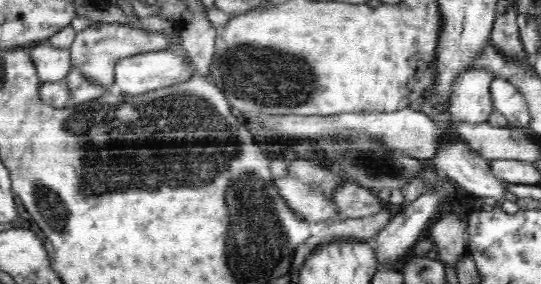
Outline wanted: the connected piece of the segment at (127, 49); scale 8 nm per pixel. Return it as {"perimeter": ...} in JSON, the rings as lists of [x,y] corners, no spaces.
{"perimeter":[[[97,22],[93,26],[85,26],[85,30],[76,32],[75,40],[70,46],[70,64],[83,75],[87,81],[96,82],[109,92],[115,81],[114,69],[118,60],[137,53],[168,50],[171,43],[180,40],[180,32],[147,32],[140,28],[124,25],[119,22]]]}

